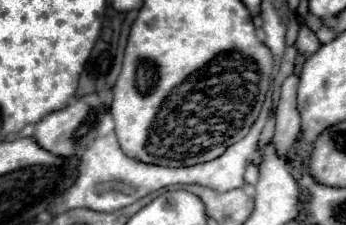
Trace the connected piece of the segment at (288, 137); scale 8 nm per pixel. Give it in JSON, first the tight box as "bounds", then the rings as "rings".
{"bounds":[272,73,300,159],"rings":[[[292,73],[290,77],[284,79],[282,89],[280,89],[280,101],[276,107],[276,131],[274,131],[272,143],[276,145],[278,155],[282,159],[286,159],[288,149],[300,131],[300,115],[296,109],[298,81],[300,81],[300,77],[296,73]]]}

